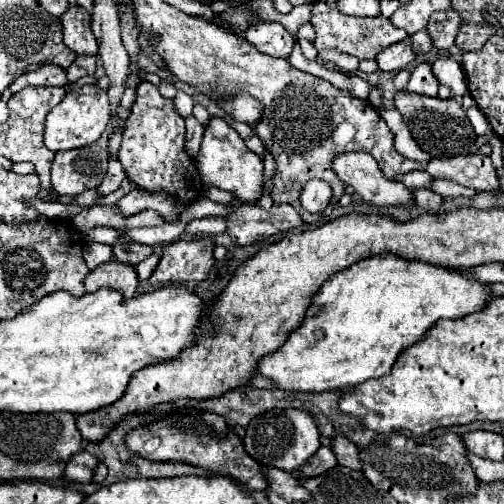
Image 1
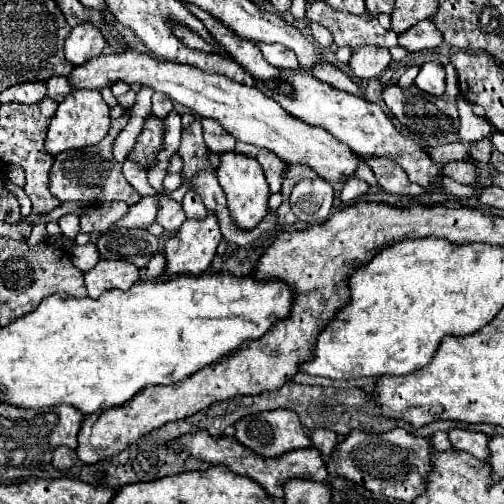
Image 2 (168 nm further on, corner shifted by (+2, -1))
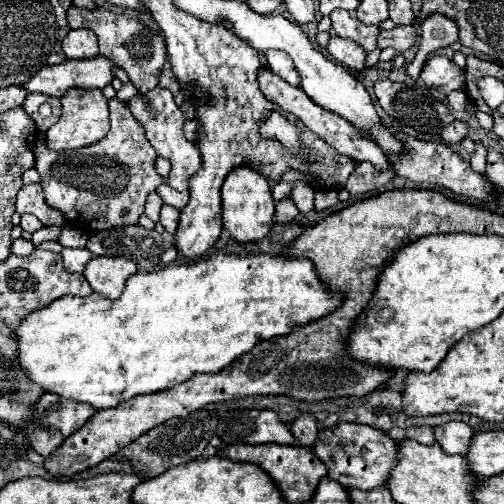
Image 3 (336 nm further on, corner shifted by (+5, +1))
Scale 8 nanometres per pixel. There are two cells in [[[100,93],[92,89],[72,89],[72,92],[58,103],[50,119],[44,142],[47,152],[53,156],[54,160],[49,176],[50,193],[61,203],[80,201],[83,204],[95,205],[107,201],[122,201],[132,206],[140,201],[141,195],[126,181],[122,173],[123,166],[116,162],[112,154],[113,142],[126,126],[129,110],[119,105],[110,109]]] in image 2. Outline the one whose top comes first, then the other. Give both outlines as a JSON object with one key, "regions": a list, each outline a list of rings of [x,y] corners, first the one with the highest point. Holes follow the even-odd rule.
{"regions":[[[[72,89],[72,92],[58,103],[47,128],[44,146],[53,157],[65,150],[80,149],[99,144],[106,136],[110,126],[108,104],[98,90]]],[[[116,106],[110,112],[110,126],[106,136],[99,144],[80,149],[65,150],[53,157],[54,163],[50,169],[50,193],[61,203],[80,201],[83,204],[95,205],[107,201],[122,201],[129,206],[140,201],[141,195],[126,181],[122,173],[122,165],[113,157],[113,142],[118,133],[126,126],[129,110]]]]}

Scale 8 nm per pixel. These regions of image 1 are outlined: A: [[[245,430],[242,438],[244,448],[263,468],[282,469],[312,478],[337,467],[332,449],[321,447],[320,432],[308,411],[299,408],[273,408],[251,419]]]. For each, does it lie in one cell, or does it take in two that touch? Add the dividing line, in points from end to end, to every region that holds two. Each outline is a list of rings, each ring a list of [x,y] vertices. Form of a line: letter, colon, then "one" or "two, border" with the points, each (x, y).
A: two, border (320, 446), (308, 459), (296, 472)

